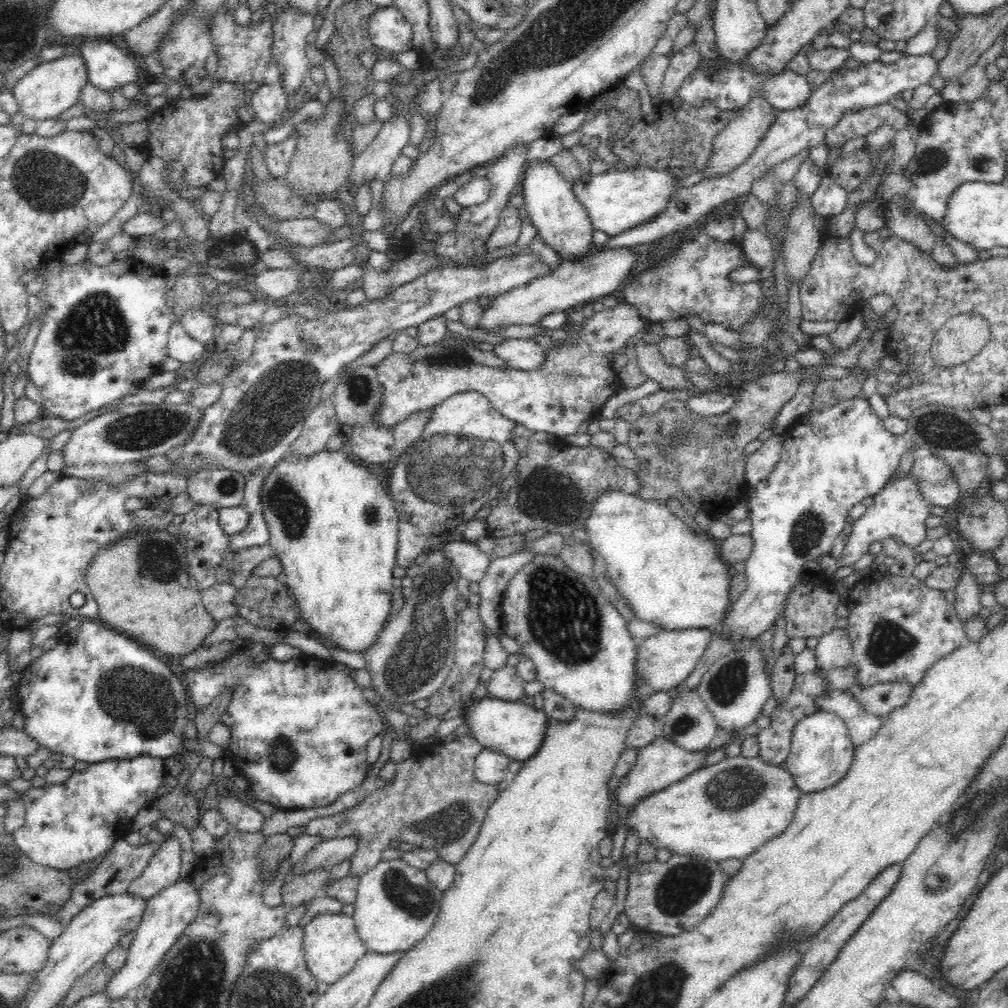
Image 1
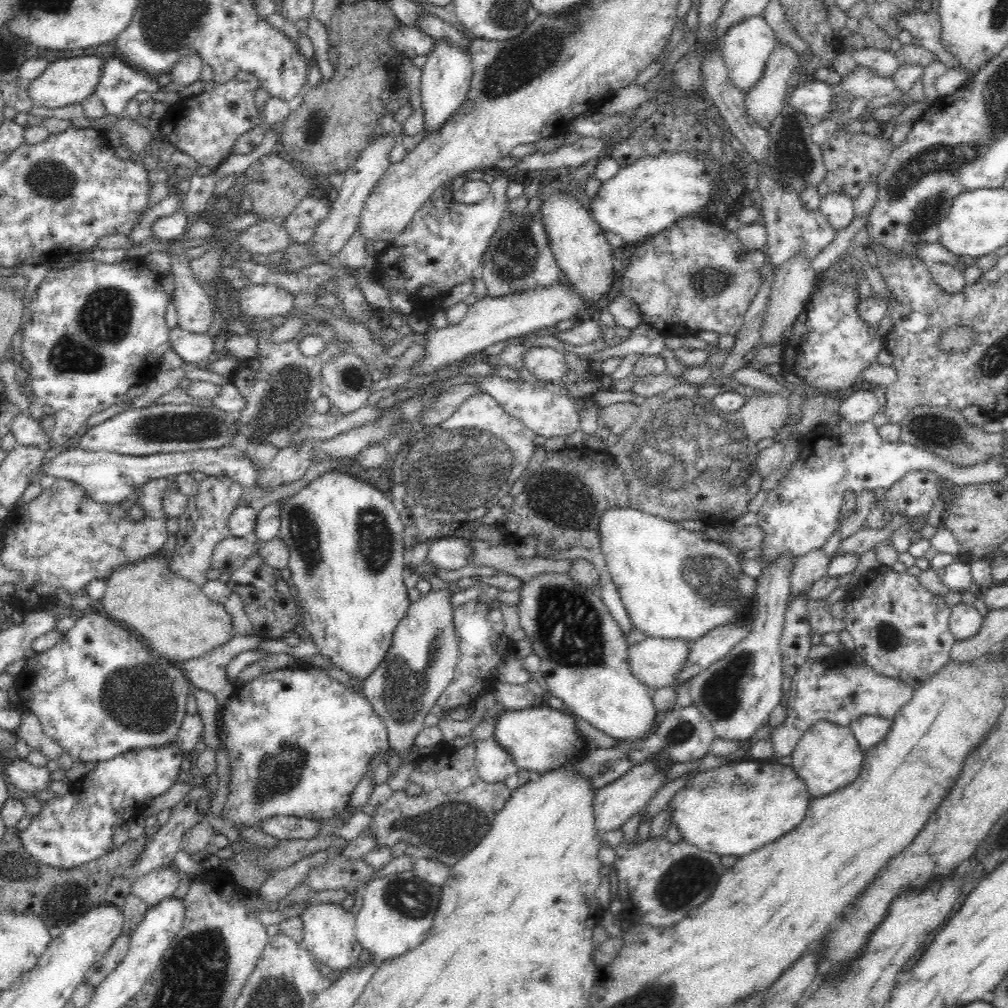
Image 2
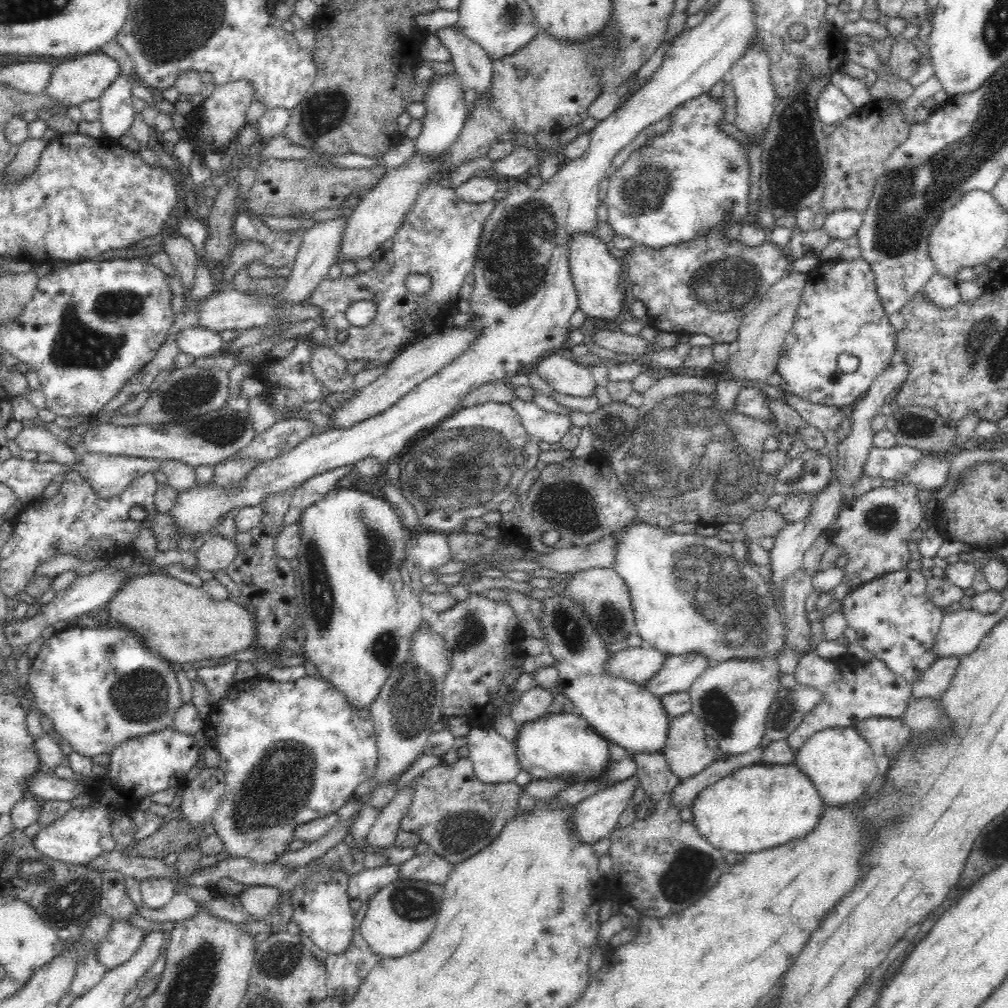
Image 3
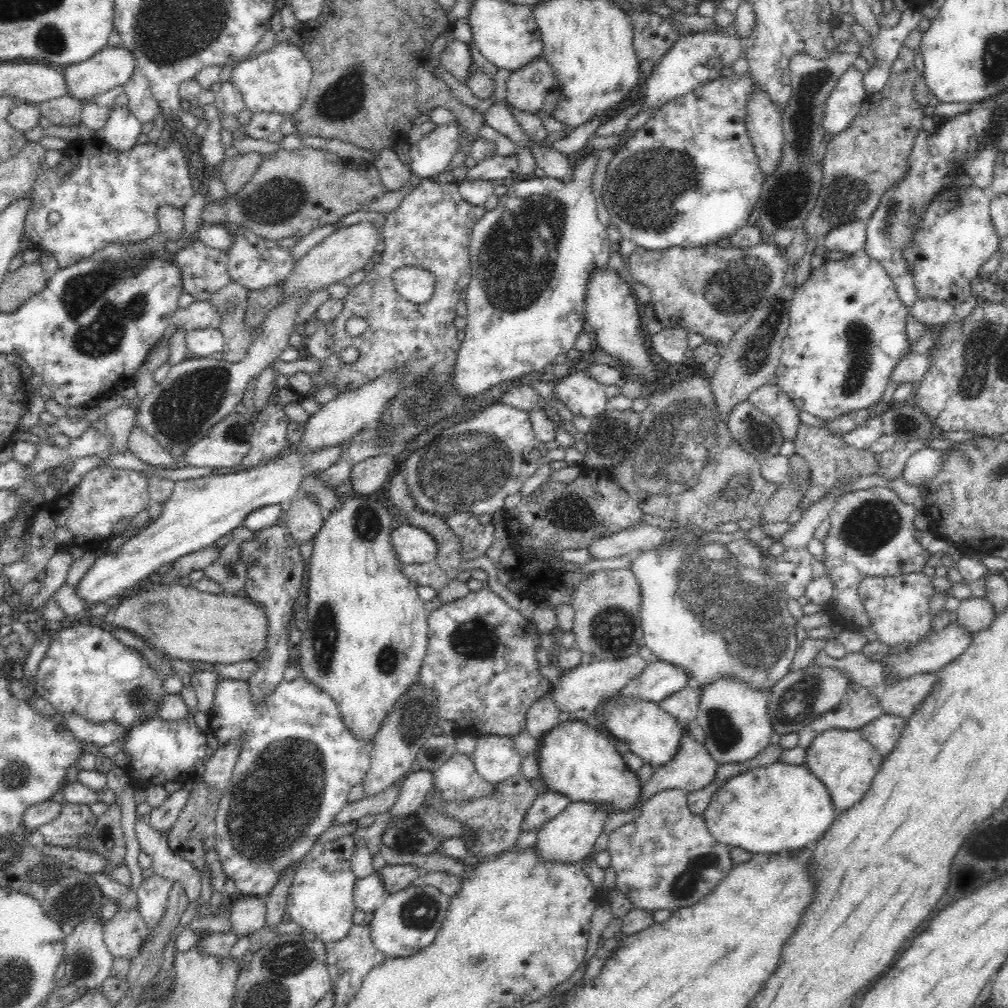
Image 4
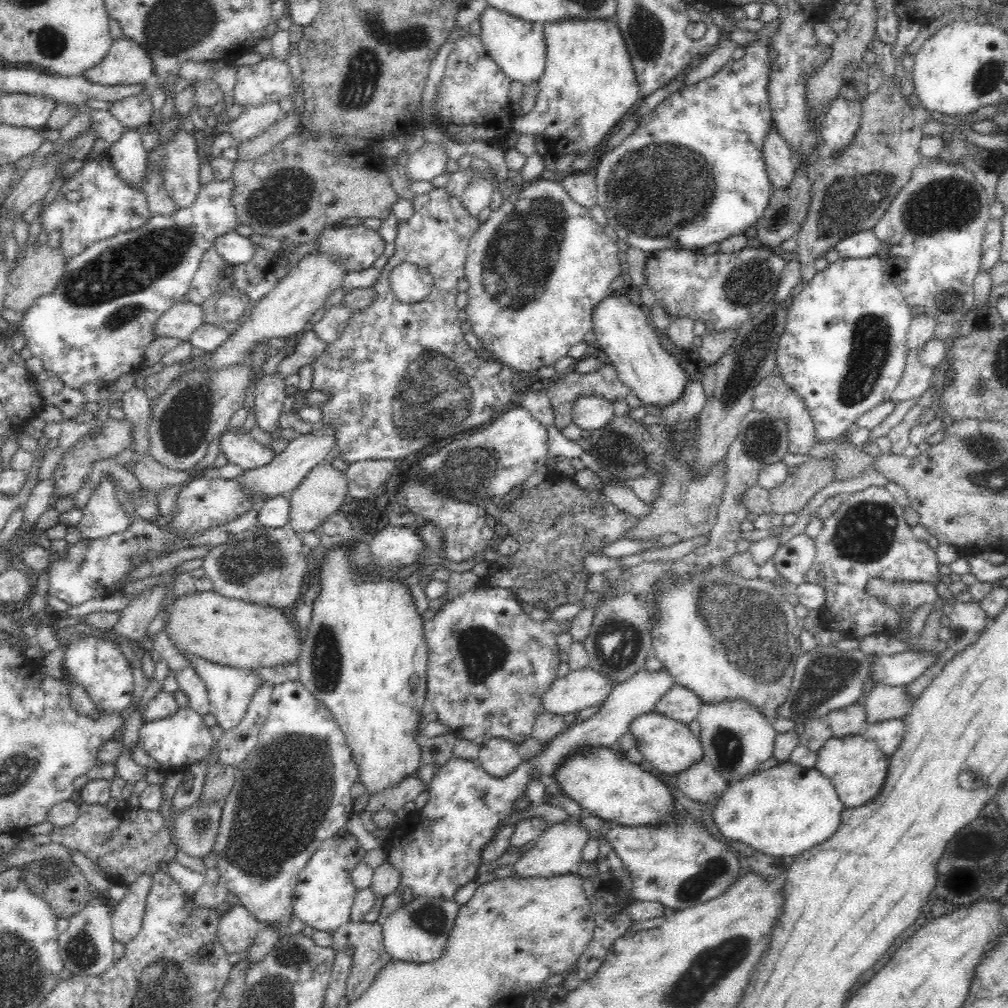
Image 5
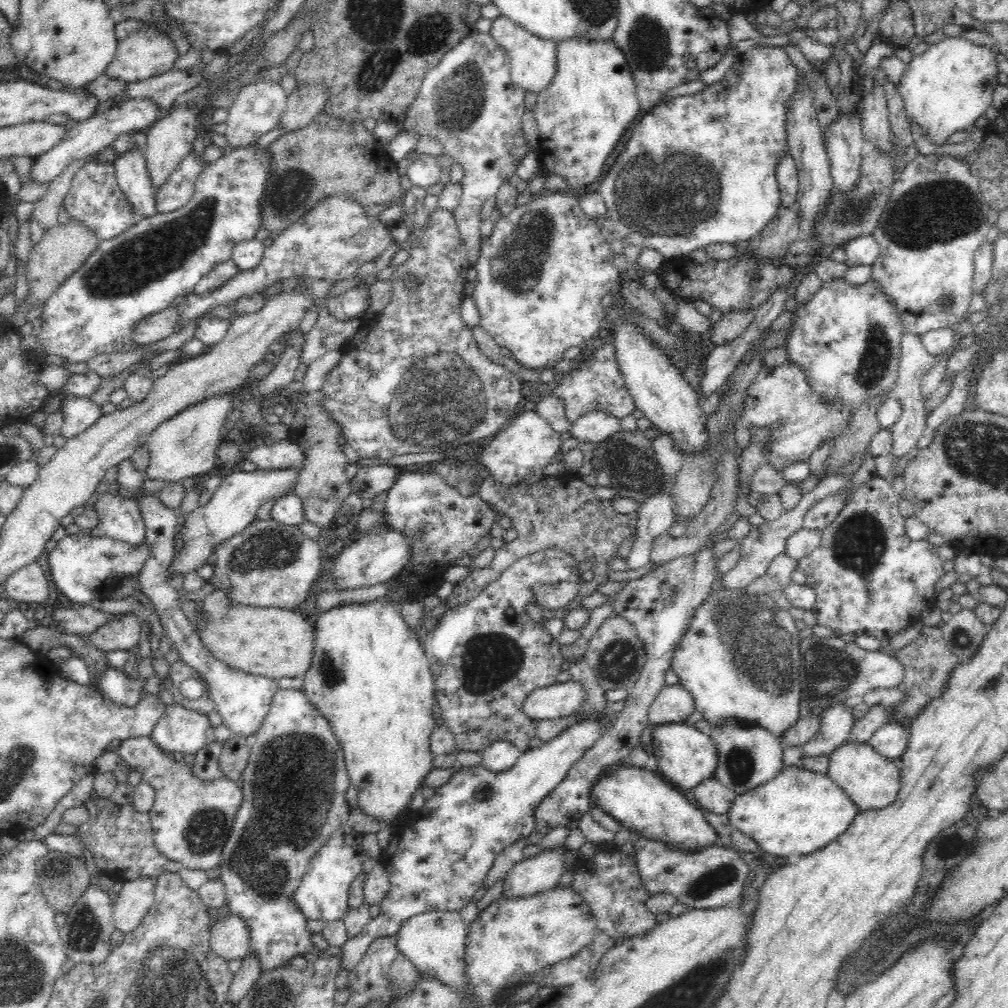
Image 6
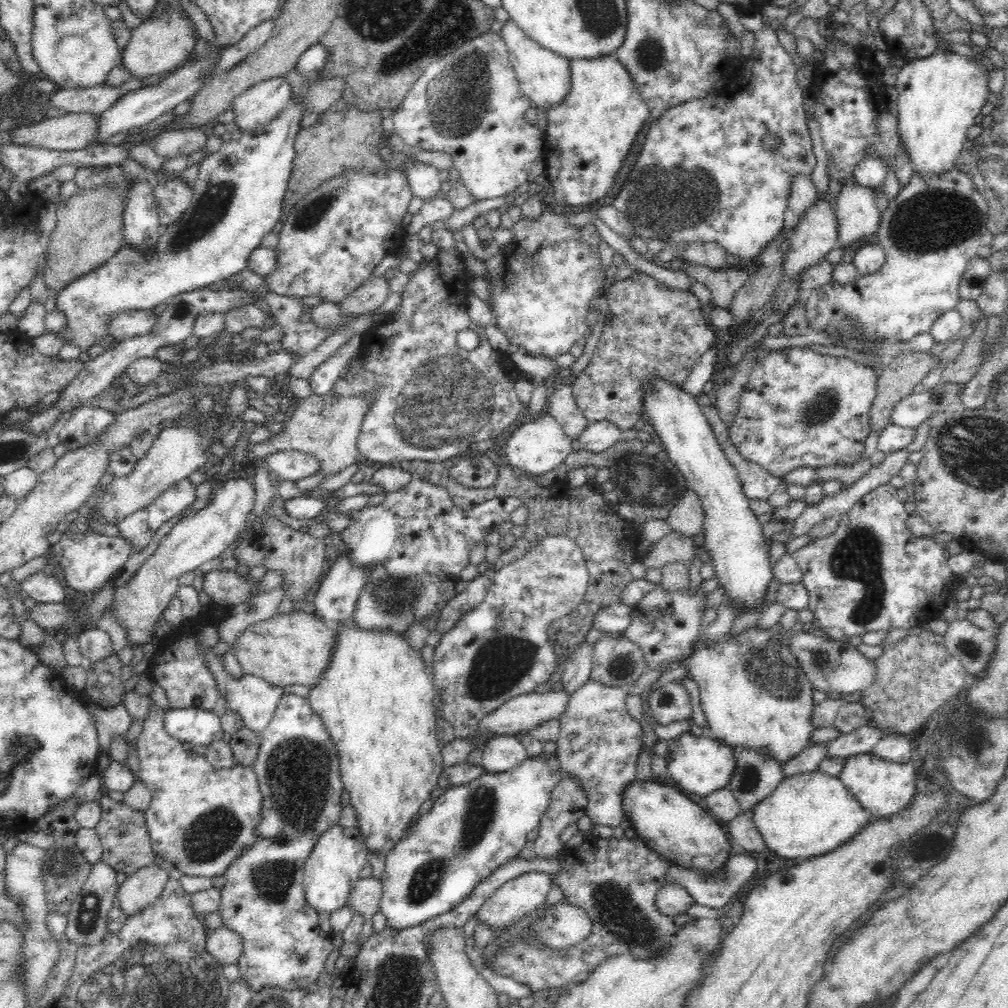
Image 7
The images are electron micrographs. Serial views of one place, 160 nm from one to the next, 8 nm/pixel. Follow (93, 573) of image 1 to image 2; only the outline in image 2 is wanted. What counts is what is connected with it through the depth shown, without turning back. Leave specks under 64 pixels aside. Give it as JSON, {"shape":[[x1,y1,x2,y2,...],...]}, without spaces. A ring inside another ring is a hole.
{"shape":[[161,547,152,556,146,556,140,562,120,564,112,569,104,579,106,589,99,601,112,621,136,630,155,654,160,654,179,665,192,657,200,658,208,650,228,642,234,633,232,633,232,618,228,615,225,605,213,603,206,598,196,583,172,572,169,567,171,559,166,553,167,551]]}

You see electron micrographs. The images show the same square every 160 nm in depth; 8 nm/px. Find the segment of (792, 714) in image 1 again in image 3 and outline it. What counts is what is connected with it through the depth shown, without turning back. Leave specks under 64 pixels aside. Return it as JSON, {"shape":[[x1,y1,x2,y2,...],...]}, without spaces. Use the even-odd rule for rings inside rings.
{"shape":[[815,652,800,656,795,667,795,680,800,685,816,687,822,700,806,712,800,724,786,736,790,749,797,749,814,733,828,727,854,726,858,721,870,718,900,718,907,706,914,700,911,684,892,673,886,663,872,658,870,661,858,659,850,653,844,653,837,659,825,659]]}

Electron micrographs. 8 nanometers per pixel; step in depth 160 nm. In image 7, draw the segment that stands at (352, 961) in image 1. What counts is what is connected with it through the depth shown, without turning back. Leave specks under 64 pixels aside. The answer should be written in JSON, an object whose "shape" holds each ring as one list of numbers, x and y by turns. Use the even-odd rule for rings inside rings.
{"shape":[[340,825,332,826,326,830,318,842,306,865,304,866,304,895,306,904,320,912,330,914,344,904,350,898,350,892,360,880,360,871,365,865,368,865,366,840,359,828,343,828]]}

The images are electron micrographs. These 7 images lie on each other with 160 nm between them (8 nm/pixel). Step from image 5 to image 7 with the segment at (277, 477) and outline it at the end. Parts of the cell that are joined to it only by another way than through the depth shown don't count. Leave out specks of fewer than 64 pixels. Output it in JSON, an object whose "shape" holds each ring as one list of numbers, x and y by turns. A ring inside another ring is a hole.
{"shape":[[246,478,214,484,213,496,208,504,197,513,190,513,181,518,161,540,154,554,140,566,132,580,124,588,113,589,113,605,111,608,118,617,118,623,127,630,130,646,146,644,146,642,154,640,155,636,152,633,154,625,161,619,164,609,173,599,176,589,181,586,179,578,188,571,199,572,198,568,201,564,220,556,238,538,239,534,242,534,242,530,246,528,246,522,248,522,249,516,253,512,255,492,255,482,246,480]]}

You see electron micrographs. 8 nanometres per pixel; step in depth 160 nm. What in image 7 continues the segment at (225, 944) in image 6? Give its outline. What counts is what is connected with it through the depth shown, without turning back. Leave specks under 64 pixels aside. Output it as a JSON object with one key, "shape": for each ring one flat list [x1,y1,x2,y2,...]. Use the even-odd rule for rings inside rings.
{"shape":[[229,926,211,929,207,933,206,951,222,966,238,964,243,952,241,936]]}

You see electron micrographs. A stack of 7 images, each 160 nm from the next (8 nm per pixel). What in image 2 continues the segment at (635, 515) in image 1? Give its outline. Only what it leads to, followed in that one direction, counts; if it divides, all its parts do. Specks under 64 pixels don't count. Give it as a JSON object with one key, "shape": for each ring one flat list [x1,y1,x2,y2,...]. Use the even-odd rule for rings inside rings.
{"shape":[[624,506,622,508,608,508,600,514,600,522,598,522,598,542,601,552,605,558,605,567,611,574,614,584,617,586,620,598,630,617,632,626,641,630,646,636,654,638,679,638,693,642,698,640,700,636,704,636,708,630,712,630,718,624,730,623,738,616,746,616,746,606,750,606,752,598,756,595,755,588,757,579,748,577,744,571,740,569,740,555,732,551,727,543,716,543,704,534,704,531,688,531,682,527,680,522,674,520,666,520,653,514,648,514,643,510,638,510,632,506]]}

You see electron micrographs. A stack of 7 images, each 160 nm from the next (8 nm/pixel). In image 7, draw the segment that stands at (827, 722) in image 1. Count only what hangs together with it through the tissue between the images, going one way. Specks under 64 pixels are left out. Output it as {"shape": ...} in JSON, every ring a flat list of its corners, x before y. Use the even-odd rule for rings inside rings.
{"shape":[[873,751,864,754,854,754,846,758,840,774,837,776,844,787,848,789,856,800,874,818,882,816,896,816,914,798,914,782,916,782,916,770,909,762,888,762,876,756]]}

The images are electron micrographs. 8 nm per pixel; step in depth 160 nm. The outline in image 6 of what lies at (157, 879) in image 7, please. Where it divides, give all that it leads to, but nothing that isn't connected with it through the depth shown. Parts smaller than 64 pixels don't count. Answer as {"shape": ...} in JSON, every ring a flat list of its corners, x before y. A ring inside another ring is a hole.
{"shape":[[144,877,124,883,122,890,113,897,115,930,125,935,138,928,155,900,156,884,157,878]]}

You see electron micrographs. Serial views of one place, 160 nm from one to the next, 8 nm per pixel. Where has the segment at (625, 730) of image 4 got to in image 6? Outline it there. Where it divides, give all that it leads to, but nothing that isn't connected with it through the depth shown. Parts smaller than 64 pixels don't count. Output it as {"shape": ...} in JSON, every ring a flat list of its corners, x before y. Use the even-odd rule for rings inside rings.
{"shape":[[666,722,666,724,651,724,654,756,657,759,658,770,662,776,668,778,674,786,694,788,702,780,714,774,718,753,708,735,698,731,694,725,686,722]]}

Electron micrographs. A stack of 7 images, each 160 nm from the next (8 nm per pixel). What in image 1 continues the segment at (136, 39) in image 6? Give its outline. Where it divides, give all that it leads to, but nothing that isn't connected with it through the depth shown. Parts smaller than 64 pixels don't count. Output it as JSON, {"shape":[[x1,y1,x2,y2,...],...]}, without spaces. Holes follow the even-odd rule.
{"shape":[[72,52,63,54,60,58,40,63,19,78,12,86,11,92,16,99,16,105,18,105,17,111,25,119,43,121,57,117,73,104,79,102,80,88,88,81,84,59]]}

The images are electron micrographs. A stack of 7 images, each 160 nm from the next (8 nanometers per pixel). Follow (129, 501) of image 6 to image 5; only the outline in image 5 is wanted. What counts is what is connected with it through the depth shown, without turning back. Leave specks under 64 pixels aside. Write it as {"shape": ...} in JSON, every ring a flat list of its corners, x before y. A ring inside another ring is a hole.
{"shape":[[103,476,98,487,90,494,87,504,82,508,80,522,74,524,83,539,96,540,124,532,130,526,130,517,116,501,117,486,121,486,121,483,115,476]]}

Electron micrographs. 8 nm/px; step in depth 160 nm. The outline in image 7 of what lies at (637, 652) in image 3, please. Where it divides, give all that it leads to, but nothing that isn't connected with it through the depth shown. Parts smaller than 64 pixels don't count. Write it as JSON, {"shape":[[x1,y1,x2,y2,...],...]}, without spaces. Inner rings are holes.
{"shape":[[563,690,534,691,507,700,478,725,481,734,507,734,531,731,550,719,558,719,571,697]]}

